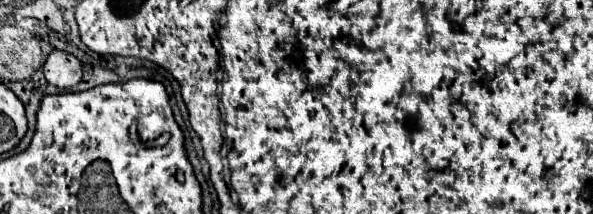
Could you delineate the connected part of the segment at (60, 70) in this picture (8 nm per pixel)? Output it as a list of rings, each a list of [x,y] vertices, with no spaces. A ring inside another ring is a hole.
[[[52,50],[42,70],[46,80],[58,88],[72,88],[82,80],[80,60],[64,50]]]

